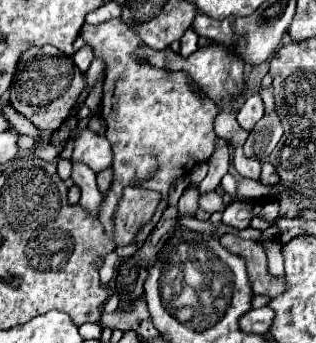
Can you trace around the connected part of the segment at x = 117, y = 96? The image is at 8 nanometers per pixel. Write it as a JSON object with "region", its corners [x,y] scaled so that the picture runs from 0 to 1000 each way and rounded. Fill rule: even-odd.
{"region":[[[348,55],[316,73],[272,67],[253,108],[297,143],[297,166],[323,172],[342,195],[329,224],[323,341],[335,347],[335,405],[361,446],[361,516],[342,563],[323,574],[310,638],[335,679],[354,679],[354,621],[392,545],[437,539],[500,551],[525,609],[538,539],[563,516],[595,510],[633,464],[665,464],[677,446],[677,411],[690,405],[677,388],[690,312],[601,254],[601,219],[582,207],[538,213],[430,178],[418,149],[449,131],[449,120],[437,120],[424,85],[399,79],[380,55]]]}

